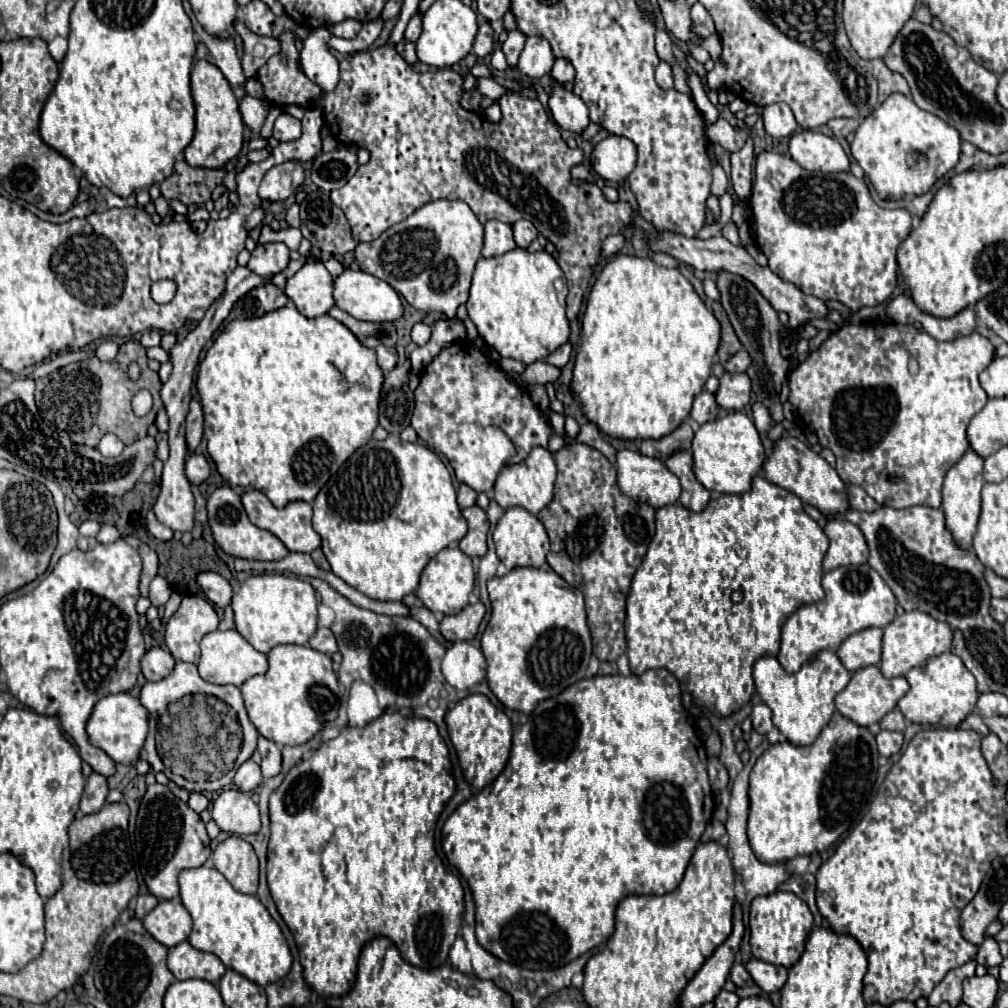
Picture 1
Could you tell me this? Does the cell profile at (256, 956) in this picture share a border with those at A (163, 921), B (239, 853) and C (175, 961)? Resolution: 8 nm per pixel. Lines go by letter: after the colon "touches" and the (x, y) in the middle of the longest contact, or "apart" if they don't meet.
A: touches (189, 916)
B: touches (230, 883)
C: touches (209, 952)

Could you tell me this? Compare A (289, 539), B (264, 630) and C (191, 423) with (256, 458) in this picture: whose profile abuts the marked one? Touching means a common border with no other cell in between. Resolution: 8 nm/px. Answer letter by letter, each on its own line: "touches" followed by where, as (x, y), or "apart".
A: touches (272, 502)
B: apart
C: touches (203, 416)

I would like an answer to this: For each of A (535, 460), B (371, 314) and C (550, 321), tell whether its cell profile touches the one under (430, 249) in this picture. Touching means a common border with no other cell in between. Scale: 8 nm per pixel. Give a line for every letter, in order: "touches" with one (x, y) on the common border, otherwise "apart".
A: apart
B: touches (381, 279)
C: touches (471, 280)

